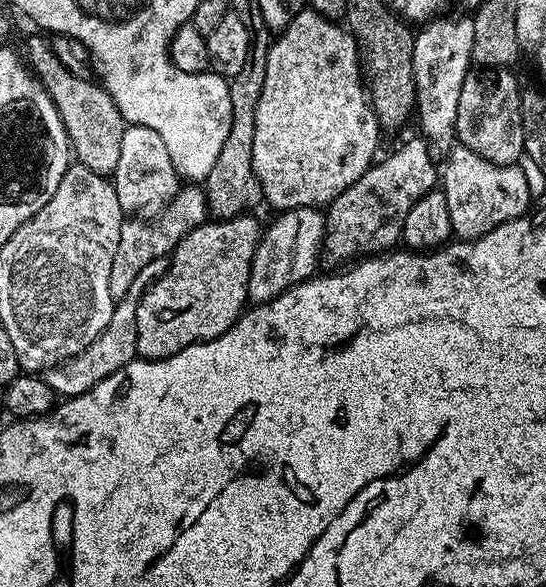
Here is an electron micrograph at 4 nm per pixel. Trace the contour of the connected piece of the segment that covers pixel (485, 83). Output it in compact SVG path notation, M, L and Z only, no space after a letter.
M470 67L467 78L463 78L463 90L459 94L457 107L456 143L469 150L475 150L479 158L496 164L516 164L517 159L525 154L525 127L521 113L522 81L517 81L516 71L508 68Z

